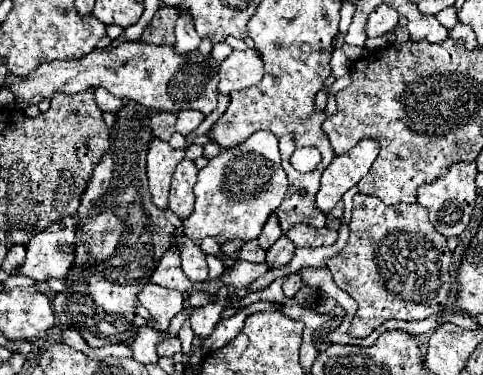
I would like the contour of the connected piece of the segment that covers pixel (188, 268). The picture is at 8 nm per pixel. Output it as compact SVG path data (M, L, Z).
M186 239L180 247L180 257L182 257L182 271L190 281L206 281L208 279L208 265L206 265L206 255L204 251L190 239Z

